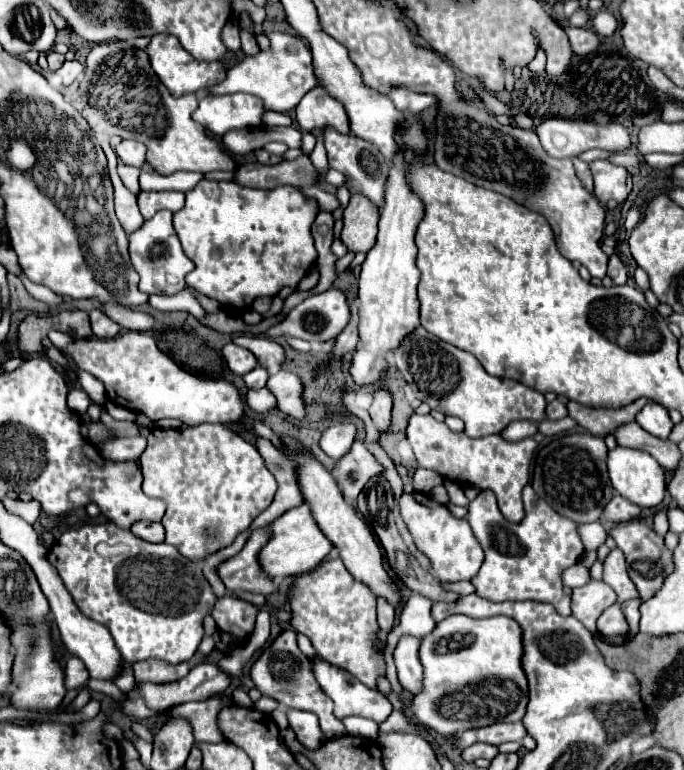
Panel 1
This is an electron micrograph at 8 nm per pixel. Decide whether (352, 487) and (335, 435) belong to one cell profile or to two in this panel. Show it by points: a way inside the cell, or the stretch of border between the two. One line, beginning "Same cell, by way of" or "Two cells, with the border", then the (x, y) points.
Two cells, with the border (337, 461), (341, 460), (351, 450), (351, 447), (358, 441)

